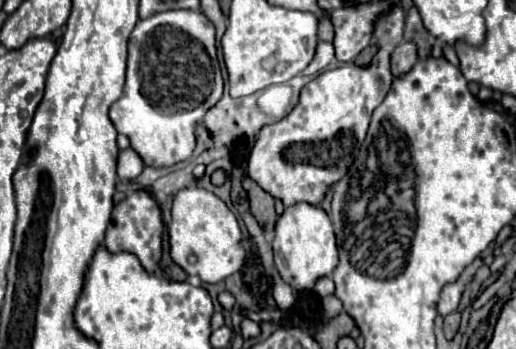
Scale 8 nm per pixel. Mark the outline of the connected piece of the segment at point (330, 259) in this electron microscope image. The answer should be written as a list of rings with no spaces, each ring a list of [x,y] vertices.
[[[298,202],[284,208],[282,216],[276,222],[276,236],[272,242],[274,264],[284,282],[288,282],[298,292],[312,290],[314,282],[322,276],[330,276],[334,266],[338,264],[336,238],[332,230],[332,222],[328,214],[314,204]]]

